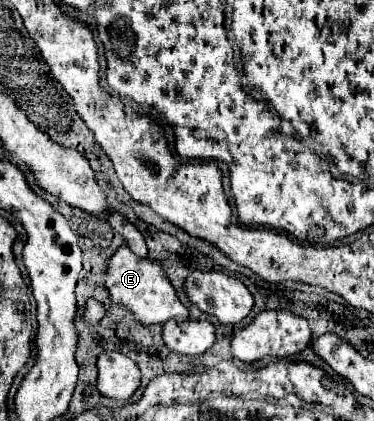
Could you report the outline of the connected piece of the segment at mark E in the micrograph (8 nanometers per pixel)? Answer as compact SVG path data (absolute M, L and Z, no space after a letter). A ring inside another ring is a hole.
M127 243L121 245L117 249L117 253L109 259L107 273L105 273L105 285L107 285L111 299L115 303L121 303L129 311L133 311L137 321L141 321L145 325L165 323L169 319L175 319L181 323L181 321L187 321L187 317L189 317L189 309L179 299L175 287L171 285L171 281L167 277L165 267L151 257L145 257L145 259L135 257L135 253L131 253Z

